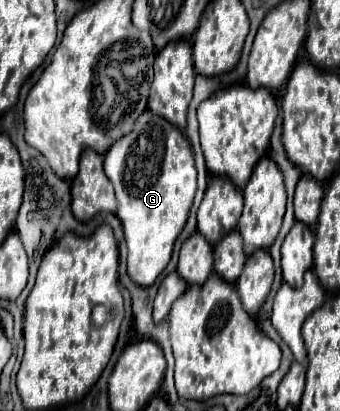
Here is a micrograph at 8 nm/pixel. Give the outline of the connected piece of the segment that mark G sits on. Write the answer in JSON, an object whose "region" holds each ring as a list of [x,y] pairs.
{"region":[[[146,109],[136,119],[132,131],[120,137],[108,149],[108,153],[104,155],[104,171],[116,189],[116,201],[118,201],[116,215],[122,221],[124,237],[128,243],[128,275],[134,283],[150,287],[170,261],[174,241],[188,219],[190,205],[196,193],[196,167],[190,143],[180,129],[170,125],[164,117],[152,115],[152,111]]]}

